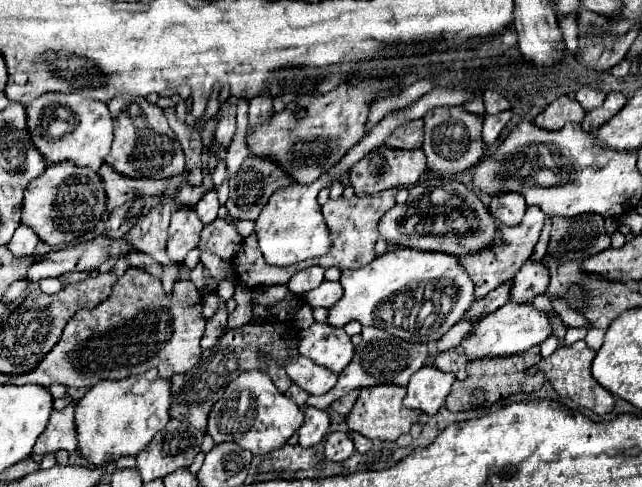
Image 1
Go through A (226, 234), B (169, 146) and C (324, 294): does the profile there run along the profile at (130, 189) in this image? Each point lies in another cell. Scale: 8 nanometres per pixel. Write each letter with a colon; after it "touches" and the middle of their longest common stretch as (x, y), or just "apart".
A: apart
B: touches (132, 178)
C: apart

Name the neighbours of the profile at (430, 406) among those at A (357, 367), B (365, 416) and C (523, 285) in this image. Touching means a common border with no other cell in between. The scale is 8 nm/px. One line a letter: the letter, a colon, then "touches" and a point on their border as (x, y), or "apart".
A: touches (414, 373)
B: touches (409, 407)
C: apart

